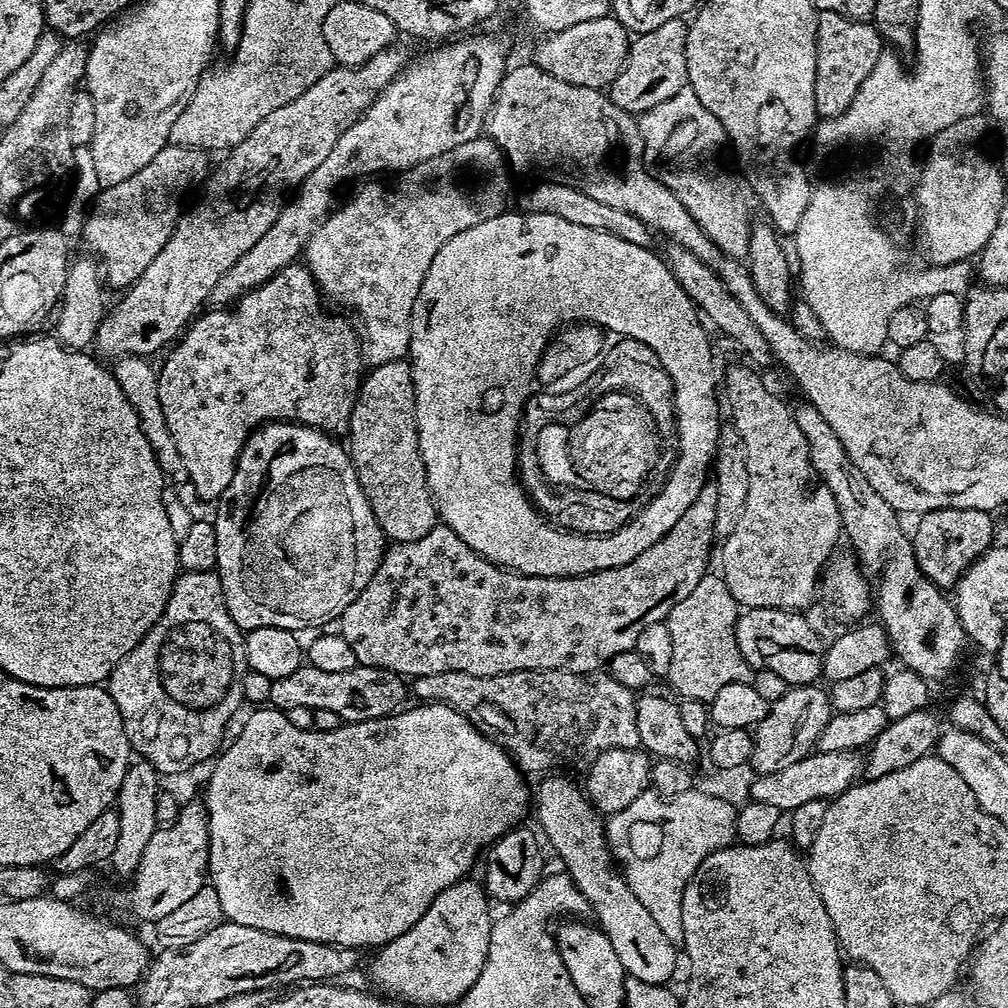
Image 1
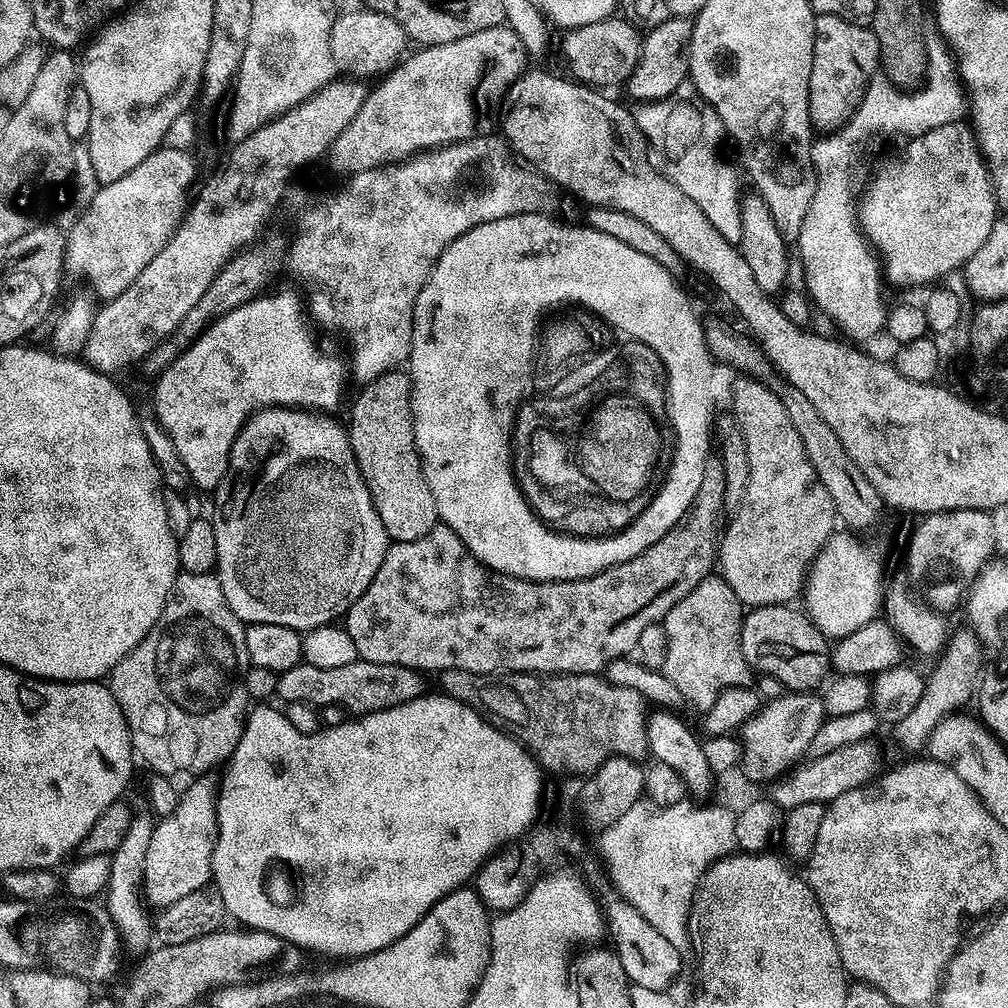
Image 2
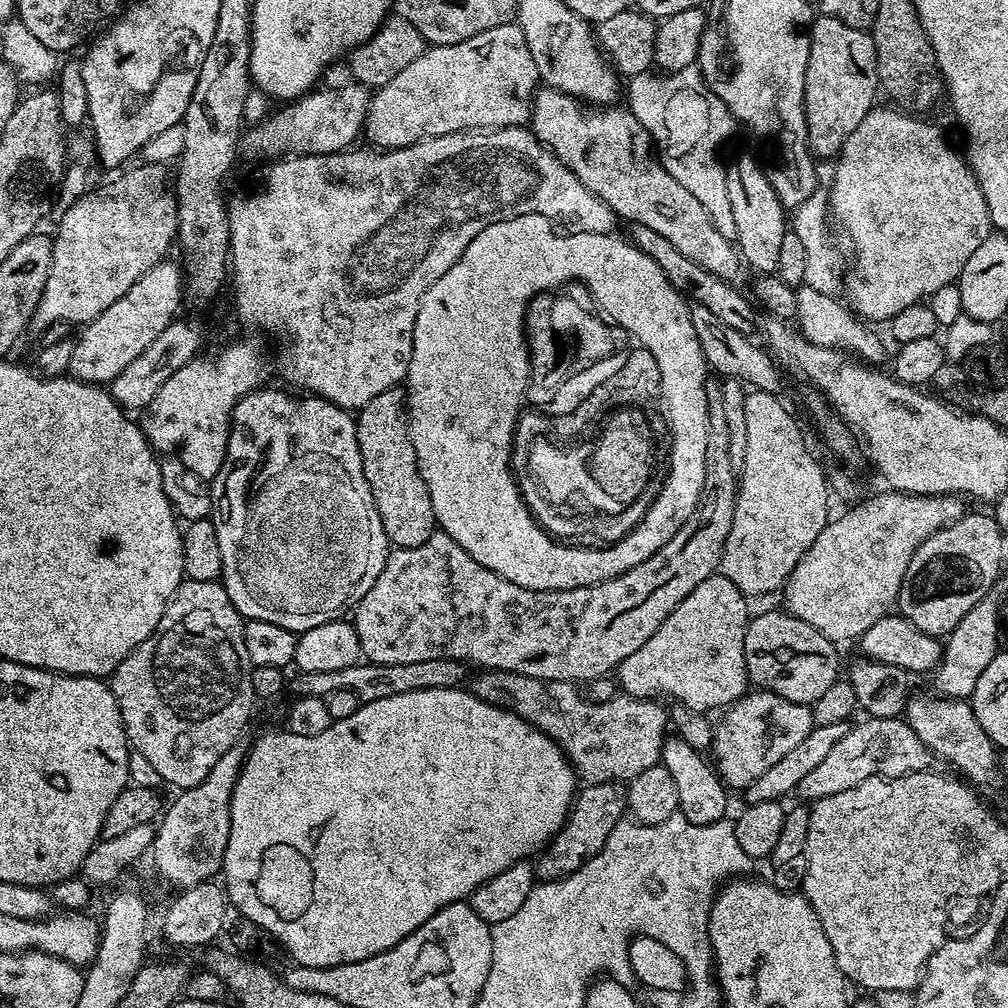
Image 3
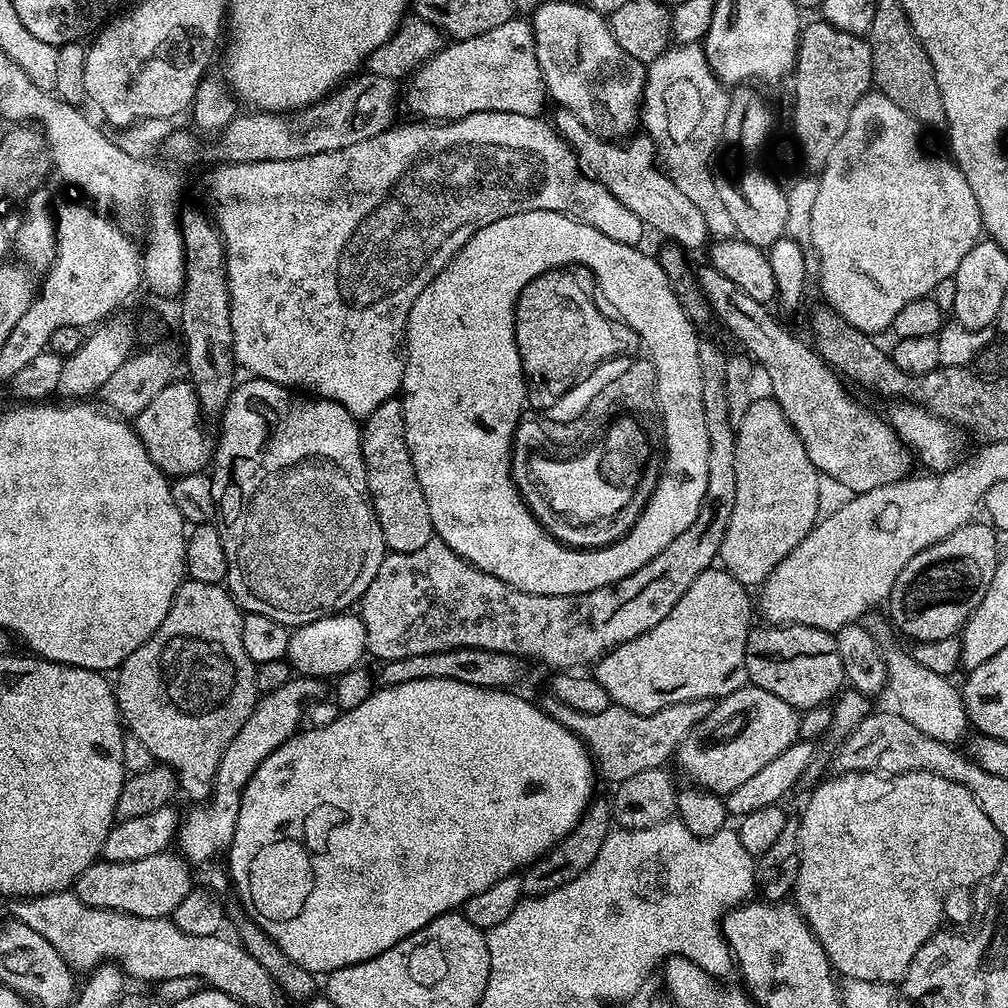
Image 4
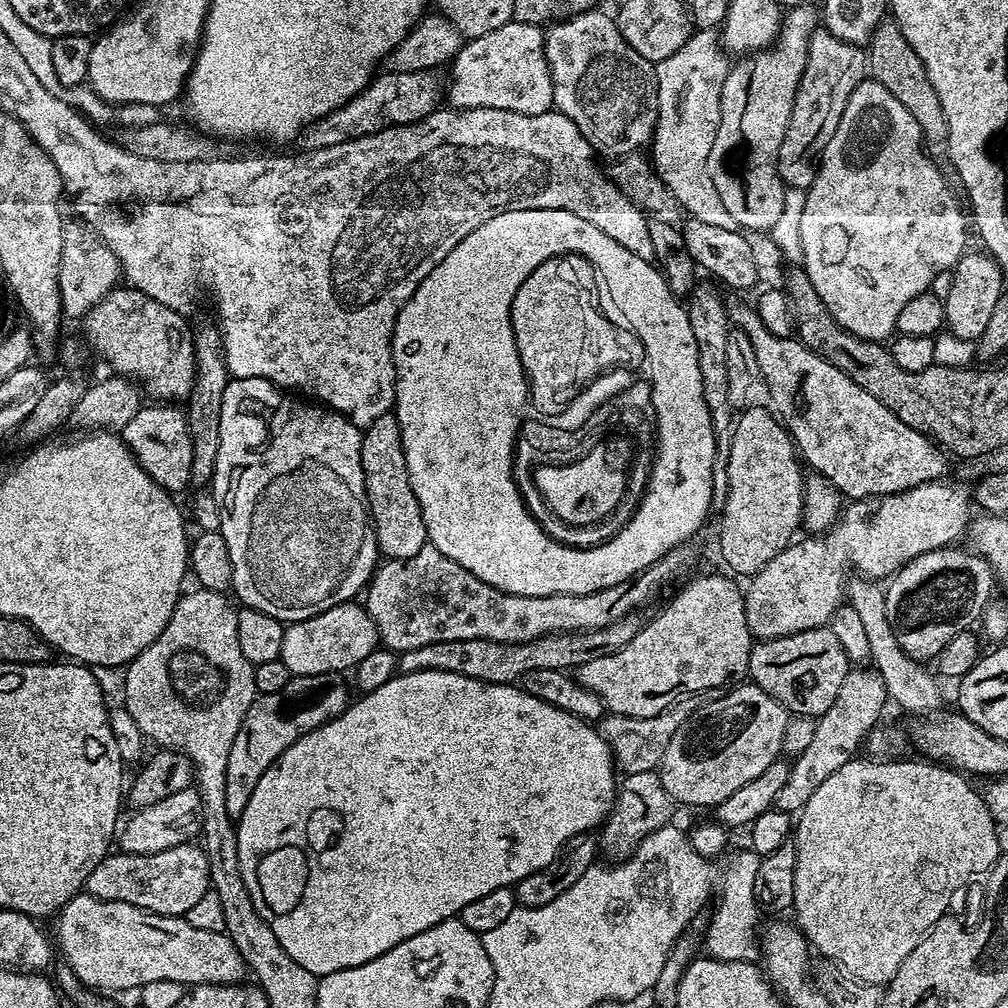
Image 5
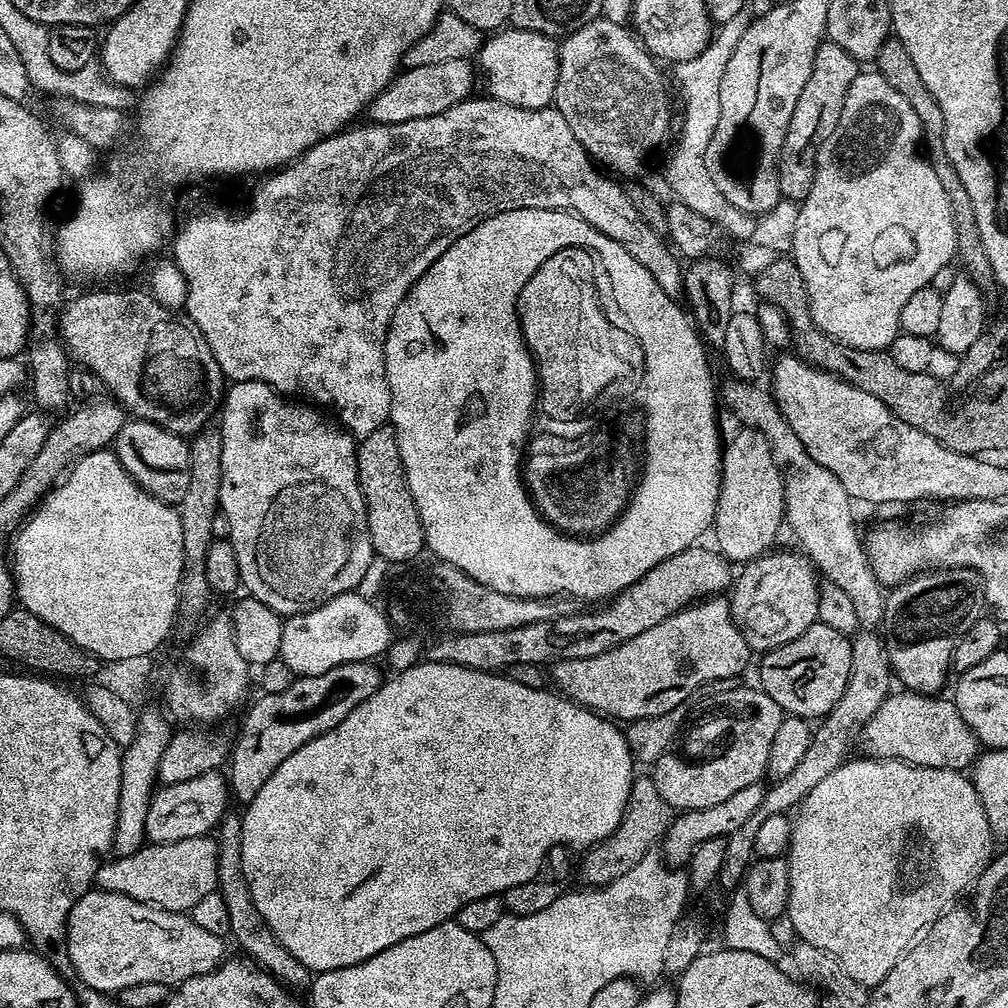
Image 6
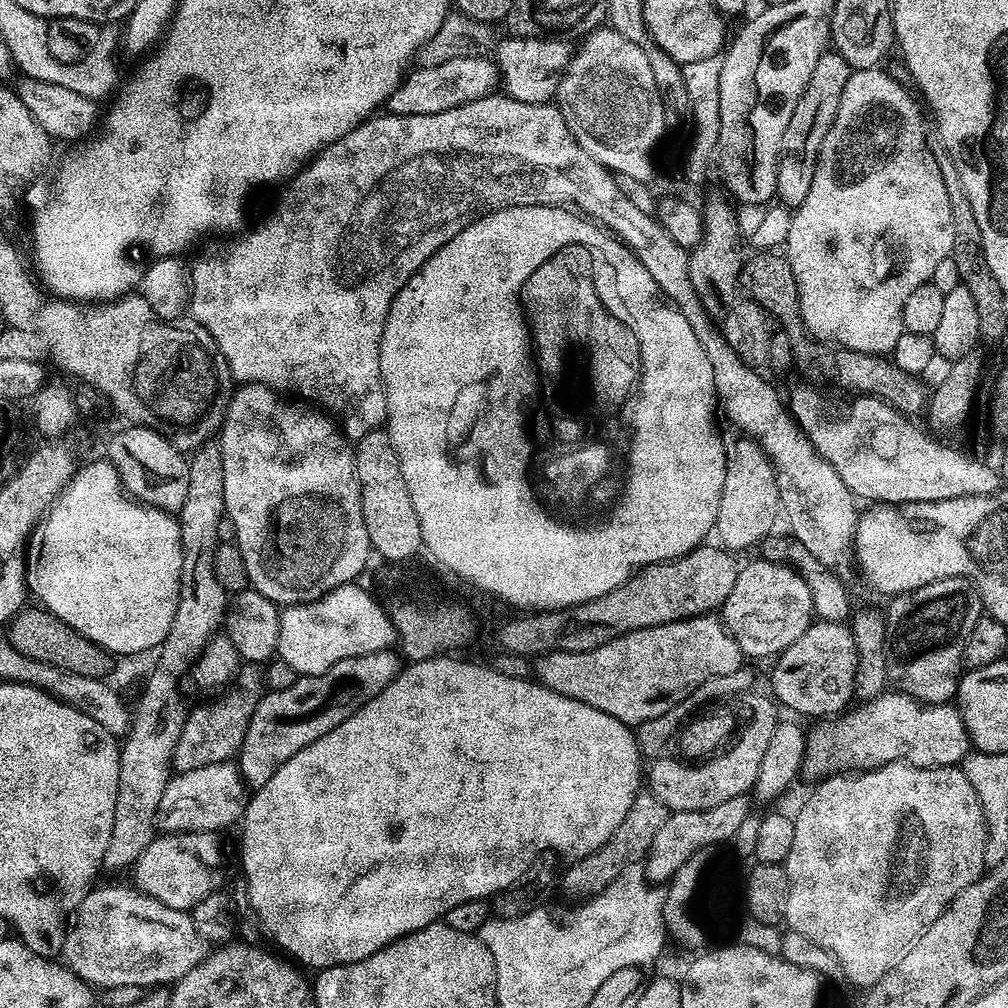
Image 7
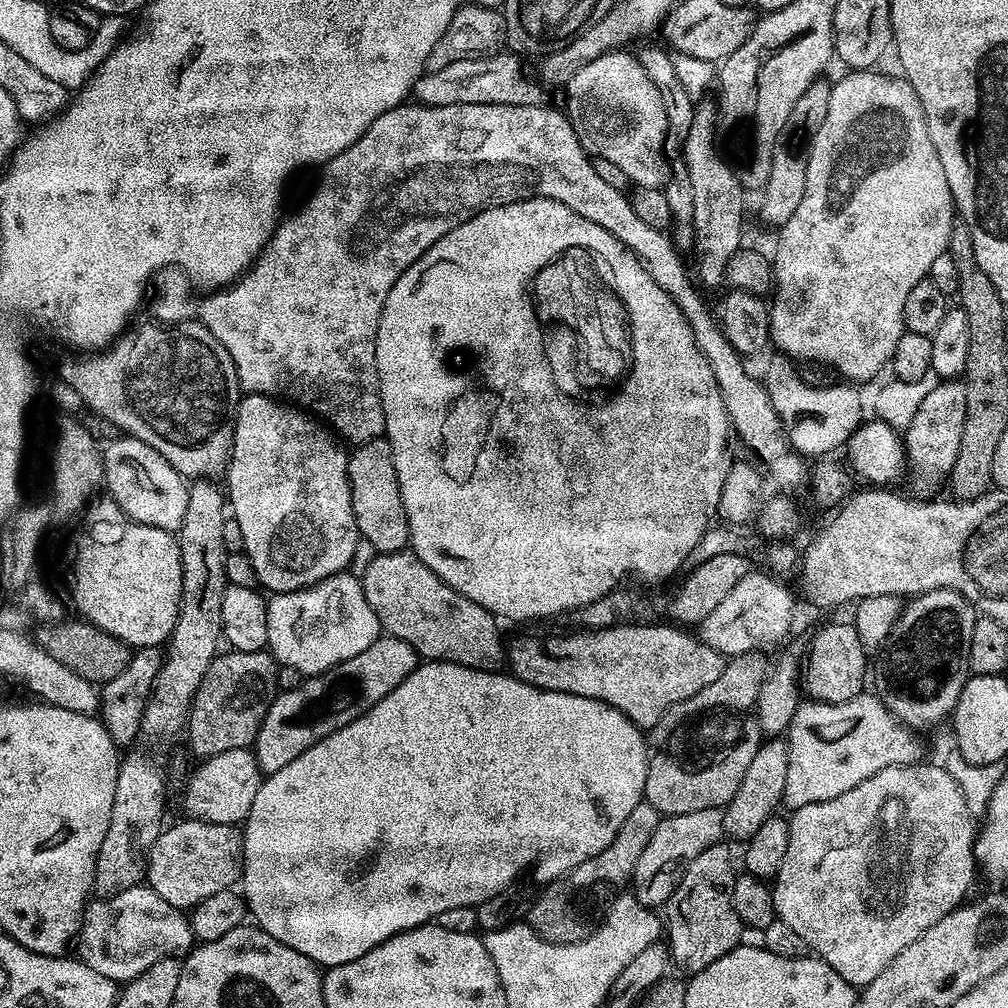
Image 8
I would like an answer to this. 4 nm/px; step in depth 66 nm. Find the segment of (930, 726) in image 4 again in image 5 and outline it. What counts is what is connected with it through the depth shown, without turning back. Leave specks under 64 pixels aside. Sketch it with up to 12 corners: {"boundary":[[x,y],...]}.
{"boundary":[[852,578],[870,660],[893,705],[920,718],[941,711],[939,682],[898,646],[885,585]]}

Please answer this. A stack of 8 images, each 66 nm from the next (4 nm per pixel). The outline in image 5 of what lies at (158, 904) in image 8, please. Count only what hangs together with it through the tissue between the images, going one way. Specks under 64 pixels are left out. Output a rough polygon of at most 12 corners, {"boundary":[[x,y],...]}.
{"boundary":[[70,898],[59,955],[86,987],[239,984],[242,954],[130,902]]}

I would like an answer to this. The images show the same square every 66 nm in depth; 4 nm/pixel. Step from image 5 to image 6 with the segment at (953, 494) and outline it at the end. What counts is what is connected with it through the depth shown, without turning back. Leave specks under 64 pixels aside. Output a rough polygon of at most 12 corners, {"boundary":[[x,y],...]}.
{"boundary":[[796,552],[747,561],[732,620],[753,653],[817,623],[821,585]]}

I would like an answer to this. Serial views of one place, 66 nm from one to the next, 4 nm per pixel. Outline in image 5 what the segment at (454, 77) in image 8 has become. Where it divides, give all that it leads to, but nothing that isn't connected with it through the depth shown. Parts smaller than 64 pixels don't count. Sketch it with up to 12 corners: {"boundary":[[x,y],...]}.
{"boundary":[[381,71],[309,124],[313,152],[424,120],[441,107],[435,71]]}

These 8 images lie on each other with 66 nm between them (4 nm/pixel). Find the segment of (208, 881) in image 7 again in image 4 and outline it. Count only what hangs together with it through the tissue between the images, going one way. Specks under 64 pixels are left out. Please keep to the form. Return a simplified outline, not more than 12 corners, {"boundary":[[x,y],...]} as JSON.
{"boundary":[[172,850],[97,862],[76,879],[86,906],[163,920],[192,892]]}

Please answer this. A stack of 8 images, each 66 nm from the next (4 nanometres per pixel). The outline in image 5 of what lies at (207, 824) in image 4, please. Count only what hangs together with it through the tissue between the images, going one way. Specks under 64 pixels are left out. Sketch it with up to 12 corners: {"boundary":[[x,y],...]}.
{"boundary":[[338,672],[257,695],[230,746],[226,810],[298,738],[347,710]]}

